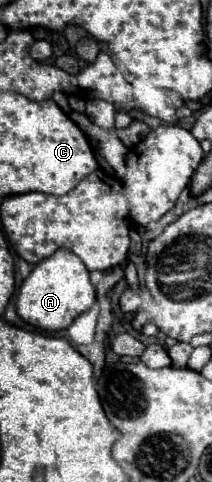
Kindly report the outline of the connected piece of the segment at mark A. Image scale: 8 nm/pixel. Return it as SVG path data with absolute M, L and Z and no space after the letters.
M56 250L50 258L44 258L40 264L34 266L32 274L24 280L24 284L18 290L16 298L16 312L27 324L44 332L54 333L68 328L80 314L84 314L96 300L94 286L90 284L88 270L80 262L80 258L70 250Z

